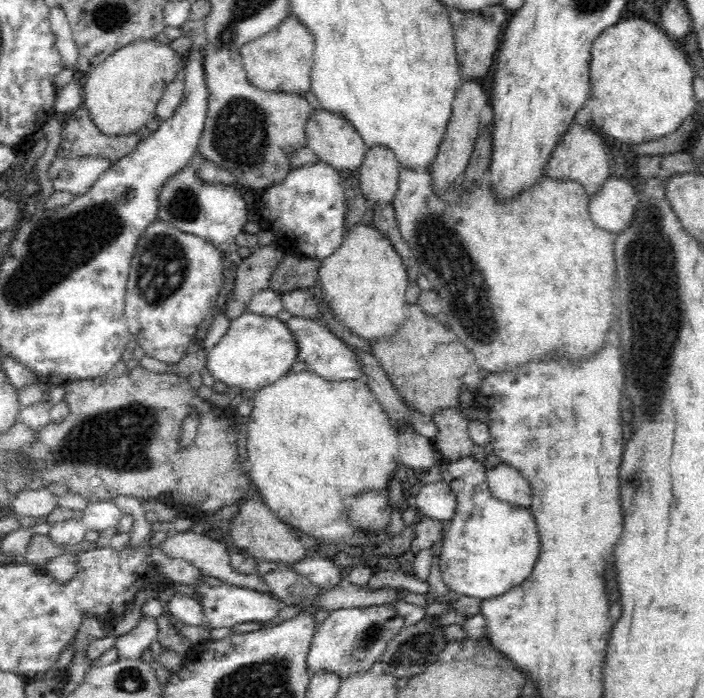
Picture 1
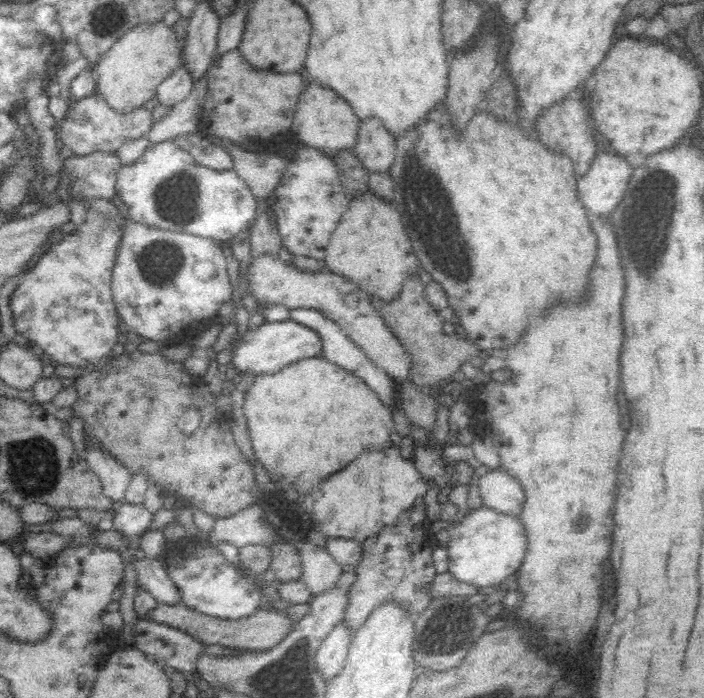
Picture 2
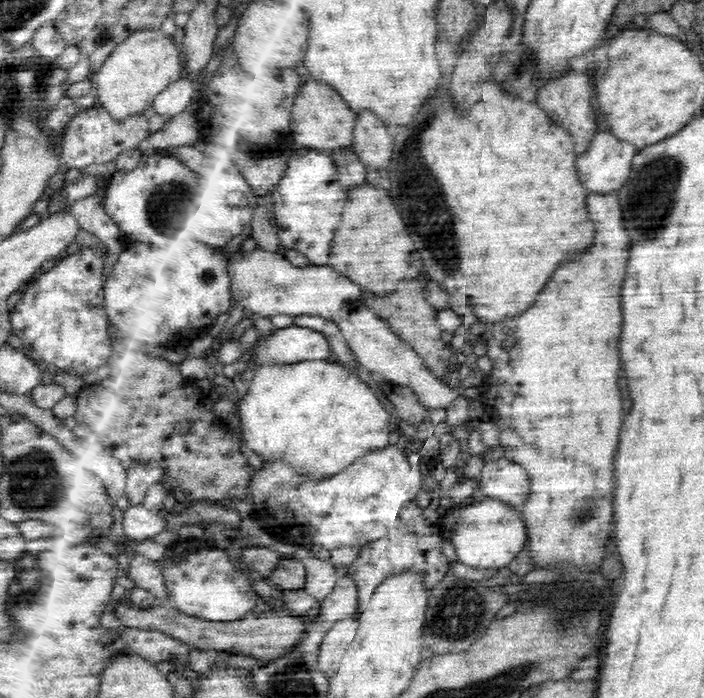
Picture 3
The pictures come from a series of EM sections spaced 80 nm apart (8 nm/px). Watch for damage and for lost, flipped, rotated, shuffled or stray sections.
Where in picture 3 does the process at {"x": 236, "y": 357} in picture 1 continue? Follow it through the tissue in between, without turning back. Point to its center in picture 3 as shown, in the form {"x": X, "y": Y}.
{"x": 296, "y": 344}

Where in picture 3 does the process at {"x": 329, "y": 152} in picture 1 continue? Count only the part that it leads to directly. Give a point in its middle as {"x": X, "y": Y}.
{"x": 321, "y": 120}

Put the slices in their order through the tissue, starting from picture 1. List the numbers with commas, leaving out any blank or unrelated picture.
1, 2, 3

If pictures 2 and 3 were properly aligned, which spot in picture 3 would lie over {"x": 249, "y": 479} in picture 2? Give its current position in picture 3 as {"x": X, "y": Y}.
{"x": 249, "y": 484}

